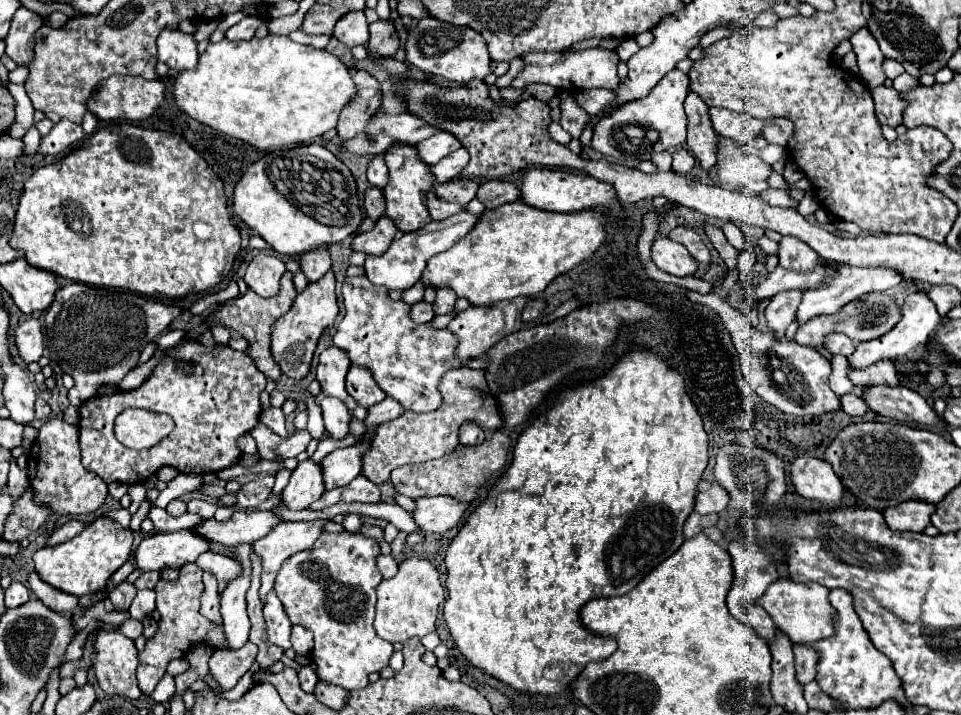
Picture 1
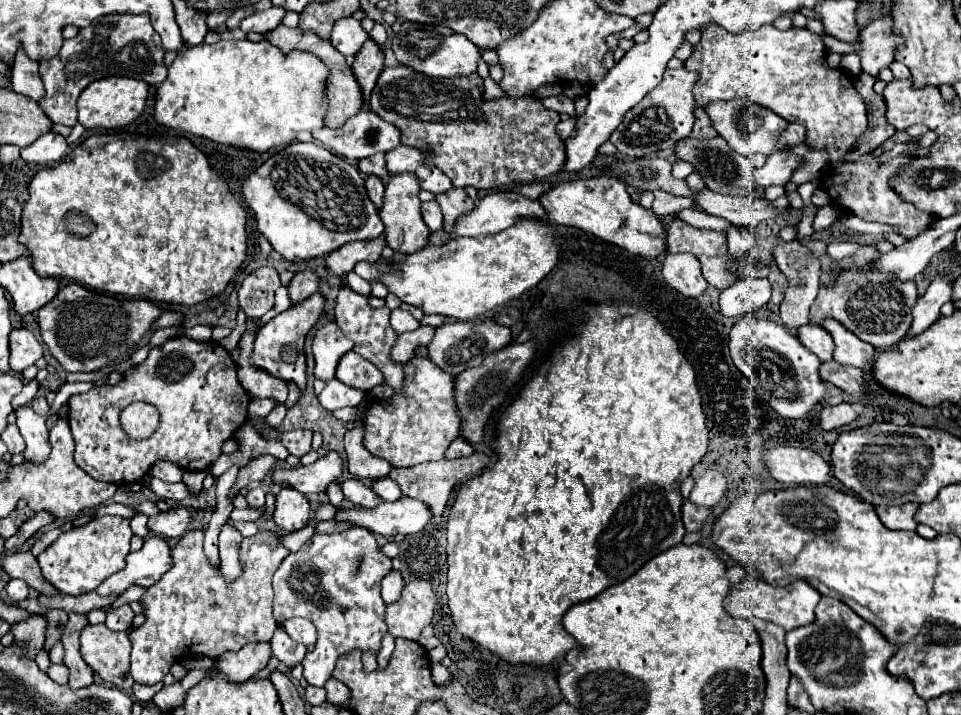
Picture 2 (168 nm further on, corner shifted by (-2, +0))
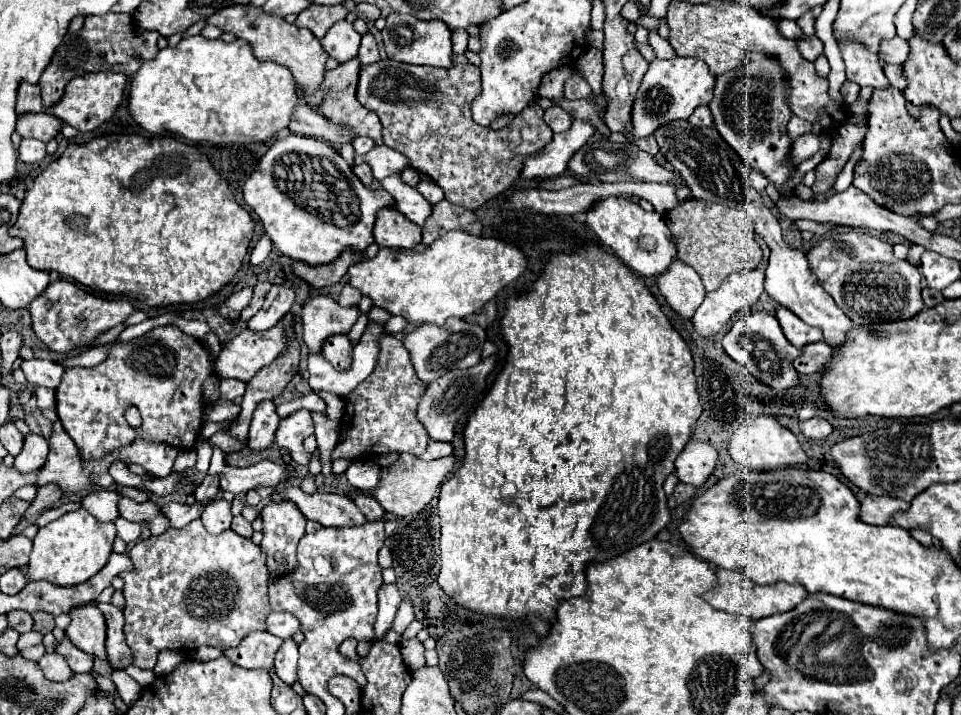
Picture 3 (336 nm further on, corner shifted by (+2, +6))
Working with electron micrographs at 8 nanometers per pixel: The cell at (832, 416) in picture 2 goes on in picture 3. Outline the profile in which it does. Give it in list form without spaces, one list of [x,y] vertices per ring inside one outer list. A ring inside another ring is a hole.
[[[817,417],[799,423],[799,427],[801,427],[801,433],[803,433],[807,439],[813,439],[813,441],[817,441],[817,439],[825,439],[825,437],[833,431],[833,427],[831,427],[829,421],[825,421],[825,419],[817,419]]]

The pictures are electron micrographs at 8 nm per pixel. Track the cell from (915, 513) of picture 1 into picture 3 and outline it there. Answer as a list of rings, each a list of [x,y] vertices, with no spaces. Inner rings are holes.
[[[863,497],[861,501],[861,521],[869,523],[869,525],[887,525],[891,523],[893,513],[897,511],[905,511],[909,507],[909,503],[899,501],[899,499],[891,499],[891,497]]]

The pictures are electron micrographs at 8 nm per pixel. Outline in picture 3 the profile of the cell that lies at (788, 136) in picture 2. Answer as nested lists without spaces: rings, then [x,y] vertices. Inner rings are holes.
[[[793,115],[791,121],[789,121],[789,125],[787,125],[787,131],[789,131],[789,137],[795,139],[795,137],[801,137],[805,133],[811,133],[811,123]]]

